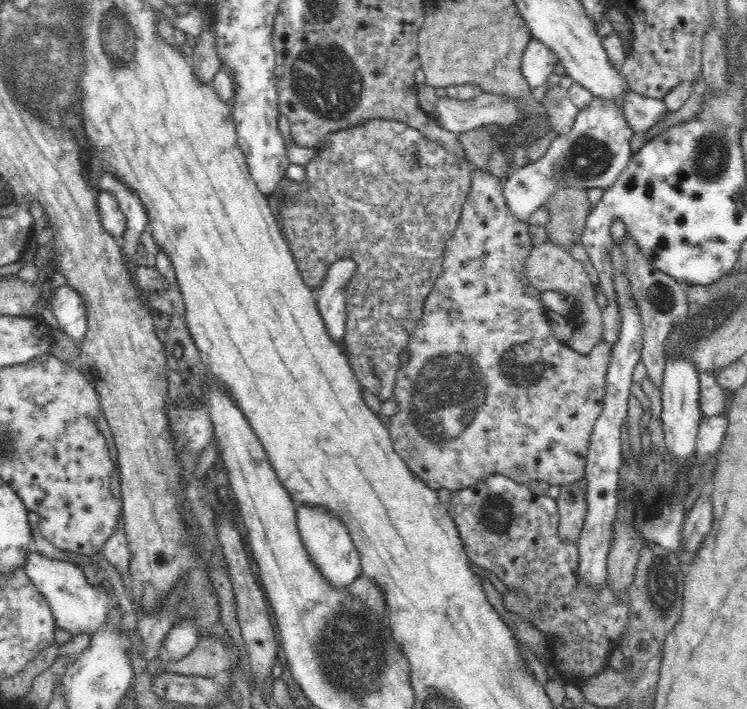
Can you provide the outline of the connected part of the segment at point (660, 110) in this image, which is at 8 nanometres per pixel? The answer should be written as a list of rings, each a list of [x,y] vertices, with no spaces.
[[[626,90],[622,100],[624,117],[634,135],[646,133],[668,112],[662,99],[655,99]]]

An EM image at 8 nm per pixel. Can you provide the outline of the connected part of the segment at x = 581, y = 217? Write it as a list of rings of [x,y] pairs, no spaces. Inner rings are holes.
[[[560,187],[544,203],[549,214],[545,226],[547,237],[552,244],[564,249],[581,242],[585,222],[590,212],[586,190],[576,187]]]

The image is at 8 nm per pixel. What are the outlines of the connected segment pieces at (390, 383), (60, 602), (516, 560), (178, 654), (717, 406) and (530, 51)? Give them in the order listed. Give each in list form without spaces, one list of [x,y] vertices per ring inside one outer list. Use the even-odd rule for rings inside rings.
[[[368,120],[362,122],[360,126],[348,128],[348,130],[338,130],[338,132],[330,134],[328,140],[324,140],[322,146],[316,150],[318,150],[317,155],[305,164],[306,178],[300,183],[297,201],[295,203],[276,204],[275,211],[278,215],[279,227],[283,228],[286,233],[293,259],[298,265],[297,269],[300,271],[304,282],[313,289],[320,288],[320,284],[326,278],[328,268],[336,260],[352,258],[356,263],[357,269],[345,286],[347,325],[345,326],[342,346],[344,352],[347,353],[351,369],[355,372],[360,384],[363,388],[370,390],[380,402],[384,403],[392,398],[395,380],[401,370],[398,354],[409,343],[410,335],[422,316],[425,300],[442,272],[446,242],[452,238],[452,234],[456,230],[464,201],[471,187],[471,175],[474,166],[468,159],[462,159],[462,157],[446,151],[436,140],[430,141],[418,130],[408,127],[404,122],[394,120]]]
[[[33,548],[27,552],[23,567],[36,589],[45,597],[57,627],[68,631],[72,636],[84,633],[92,636],[106,628],[114,601],[104,591],[104,587],[88,583],[81,567],[67,561],[50,559]]]
[[[493,474],[468,488],[452,491],[447,505],[448,517],[459,530],[465,551],[471,562],[496,574],[510,591],[526,592],[534,613],[534,627],[548,642],[549,660],[555,672],[568,683],[581,687],[588,678],[608,670],[607,658],[618,648],[629,620],[629,598],[619,600],[609,581],[598,591],[592,591],[578,575],[578,547],[558,535],[557,501],[549,495],[538,496],[526,484],[514,482],[503,474]]]
[[[192,618],[182,620],[182,624],[173,626],[163,640],[161,648],[163,649],[156,659],[170,660],[177,662],[185,658],[199,641],[197,626]]]
[[[699,371],[701,416],[718,416],[723,414],[731,396],[721,387],[715,372]]]
[[[531,37],[521,60],[521,71],[529,82],[529,87],[538,88],[548,80],[559,63],[558,57],[548,46],[537,38]]]

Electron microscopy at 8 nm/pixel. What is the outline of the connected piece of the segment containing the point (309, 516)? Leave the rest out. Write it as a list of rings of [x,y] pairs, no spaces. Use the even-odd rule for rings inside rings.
[[[297,504],[296,518],[303,544],[322,576],[332,587],[349,588],[354,579],[361,574],[361,558],[358,549],[354,546],[349,530],[340,520],[340,517],[321,506]]]

